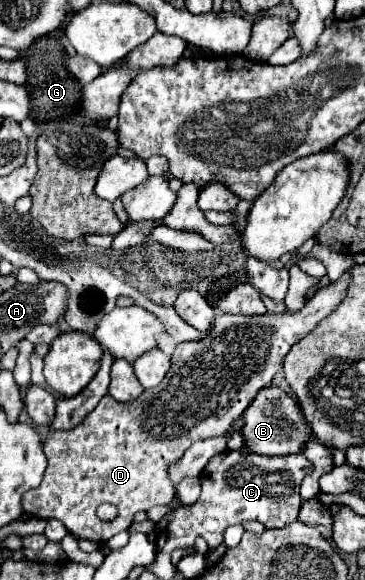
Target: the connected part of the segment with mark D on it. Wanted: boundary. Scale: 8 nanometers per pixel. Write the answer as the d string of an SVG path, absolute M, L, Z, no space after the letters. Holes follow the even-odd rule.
M345 273L341 279L321 289L315 297L307 299L303 309L285 313L265 313L265 315L233 315L221 313L215 317L213 327L207 337L191 343L179 343L171 355L171 369L165 379L153 387L145 389L135 401L119 403L111 395L105 395L99 405L73 429L49 431L43 443L47 455L47 471L39 487L23 495L23 511L39 519L59 519L71 535L77 539L89 539L95 543L105 543L113 535L127 531L133 523L133 515L139 511L149 511L155 505L165 505L173 497L171 481L167 479L167 467L183 457L183 453L197 441L221 437L227 427L239 419L241 411L247 409L251 399L257 395L259 387L271 385L275 373L281 369L289 349L303 339L315 325L325 319L343 299L343 291L349 283ZM101 503L111 503L117 507L117 517L113 521L101 521L97 517L97 507Z

